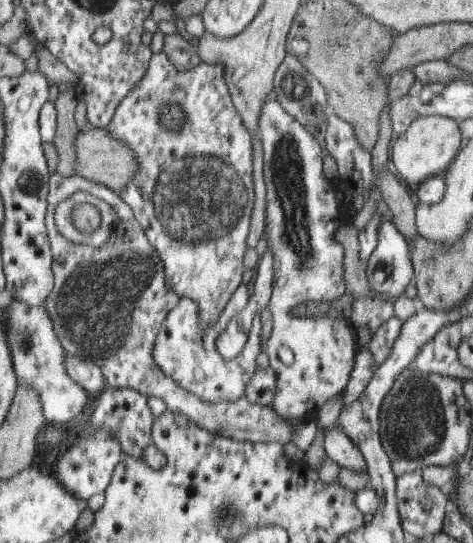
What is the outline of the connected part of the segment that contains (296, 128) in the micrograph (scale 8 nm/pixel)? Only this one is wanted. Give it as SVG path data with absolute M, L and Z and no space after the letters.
M274 91L268 95L264 103L263 114L259 119L259 130L263 146L263 171L266 183L267 215L267 248L274 257L274 282L271 299L266 305L270 309L272 323L271 336L264 351L269 357L270 367L277 379L277 391L273 405L269 406L281 418L295 418L311 421L321 406L341 389L346 389L349 373L353 371L355 363L355 333L353 323L347 319L333 319L332 315L313 317L295 317L290 311L293 307L307 303L307 301L337 300L345 293L345 279L343 279L343 246L336 240L334 234L341 225L350 224L347 207L337 201L337 187L329 183L323 175L323 149L315 137L301 125L290 112L285 111Z

